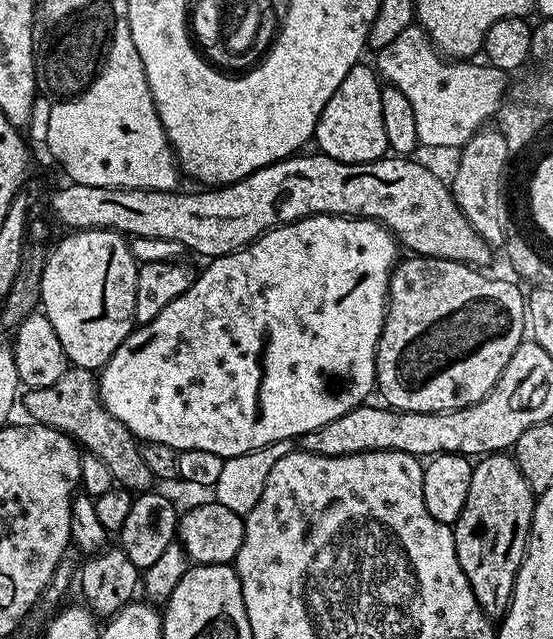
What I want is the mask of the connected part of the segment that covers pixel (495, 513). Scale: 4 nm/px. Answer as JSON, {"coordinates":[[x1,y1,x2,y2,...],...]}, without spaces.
{"coordinates":[[511,454,485,455,473,466,470,493,466,493,466,505,456,518,452,536,458,565,462,565,462,573,466,573,466,581,470,581,470,589,474,589,487,619,499,621,508,612,516,574,528,546,533,506,534,492]]}

